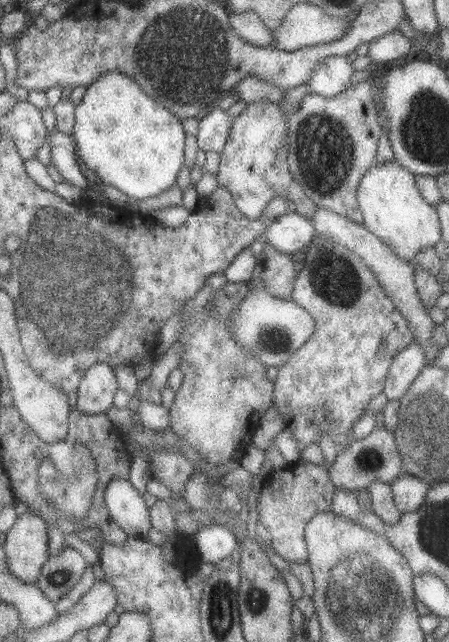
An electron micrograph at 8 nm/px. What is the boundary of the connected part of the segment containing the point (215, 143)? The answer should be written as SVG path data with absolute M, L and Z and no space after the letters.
M214 107L210 112L197 119L195 131L195 145L197 150L204 152L220 152L227 140L232 116L225 113L219 107Z

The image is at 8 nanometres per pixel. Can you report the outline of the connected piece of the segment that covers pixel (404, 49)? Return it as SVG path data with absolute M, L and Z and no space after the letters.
M398 31L386 33L384 36L367 43L366 56L371 65L379 66L382 62L397 60L409 52L411 41Z

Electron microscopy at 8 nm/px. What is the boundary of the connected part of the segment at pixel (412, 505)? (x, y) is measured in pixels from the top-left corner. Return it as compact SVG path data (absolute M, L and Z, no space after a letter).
M404 473L393 482L388 483L388 485L389 488L391 488L396 510L400 514L406 514L407 512L414 512L417 510L419 505L423 502L425 493L429 488L418 478Z

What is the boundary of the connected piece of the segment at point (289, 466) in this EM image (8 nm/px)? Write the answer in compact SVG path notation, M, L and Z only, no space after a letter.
M298 460L287 463L281 471L270 470L260 488L256 498L257 519L270 534L267 545L287 564L306 562L305 524L313 514L330 511L335 492L327 470L322 465Z

